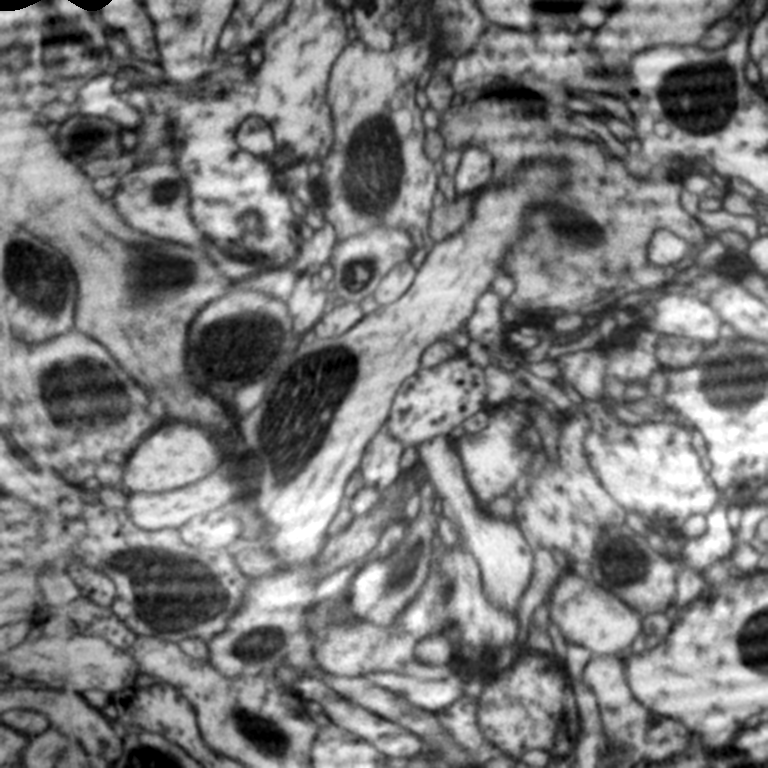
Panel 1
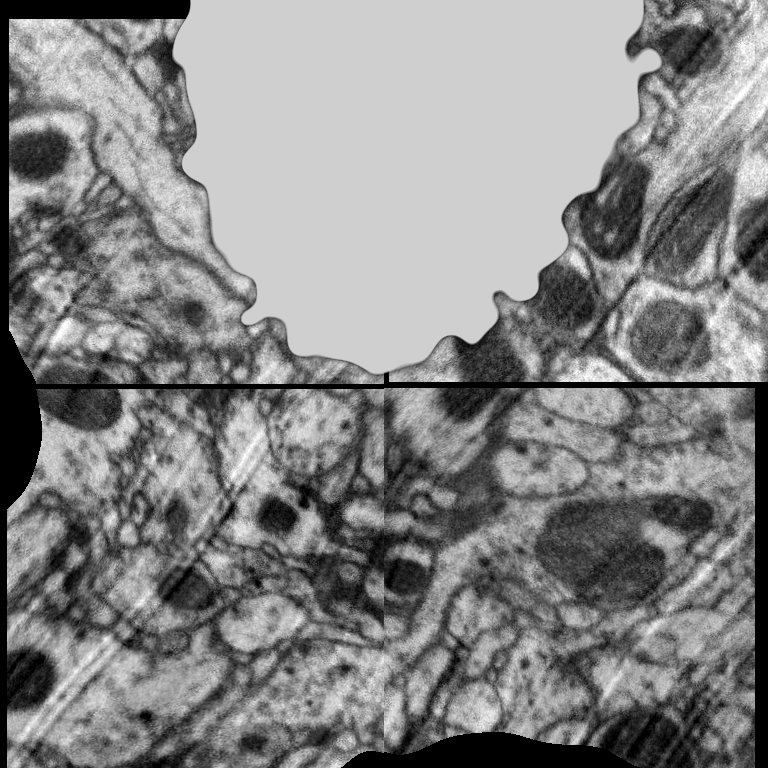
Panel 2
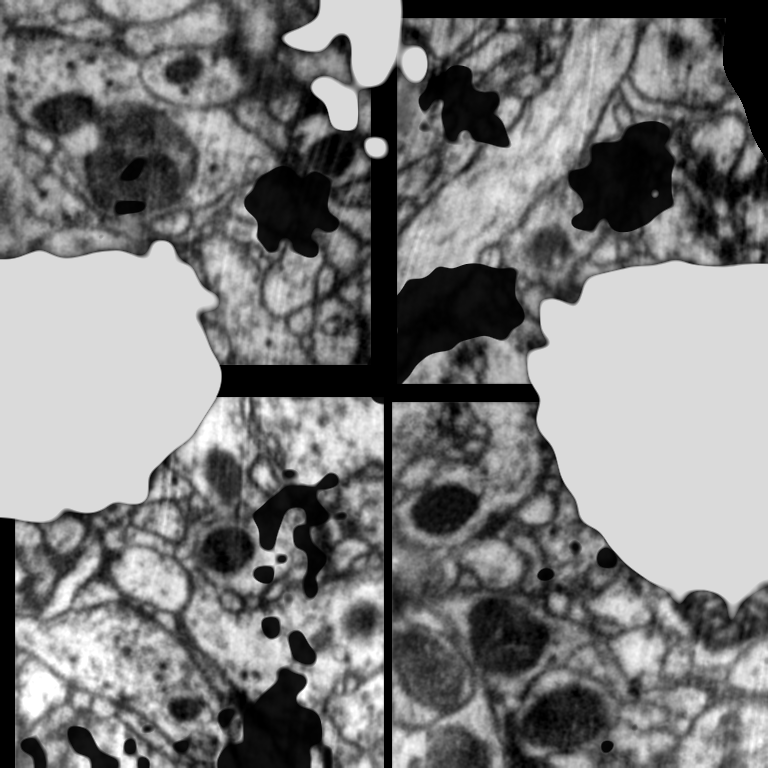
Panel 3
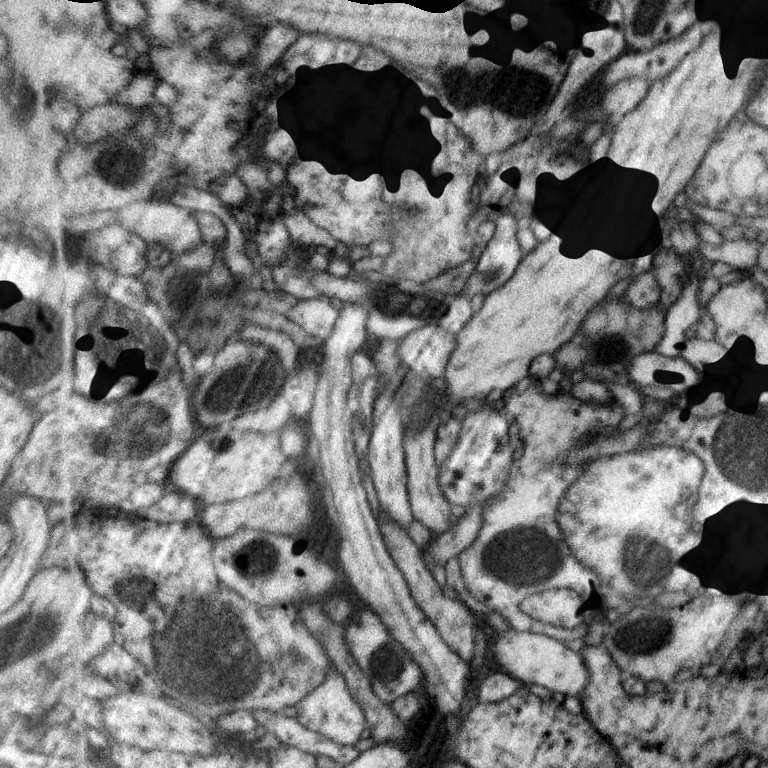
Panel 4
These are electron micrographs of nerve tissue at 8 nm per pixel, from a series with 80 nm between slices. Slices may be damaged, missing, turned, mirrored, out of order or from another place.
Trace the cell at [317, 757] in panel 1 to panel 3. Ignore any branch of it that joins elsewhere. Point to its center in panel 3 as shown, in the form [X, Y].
[290, 283]

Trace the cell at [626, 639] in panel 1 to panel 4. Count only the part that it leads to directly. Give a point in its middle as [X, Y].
[534, 659]

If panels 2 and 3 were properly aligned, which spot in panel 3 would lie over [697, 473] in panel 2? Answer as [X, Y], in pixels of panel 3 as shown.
[41, 71]

